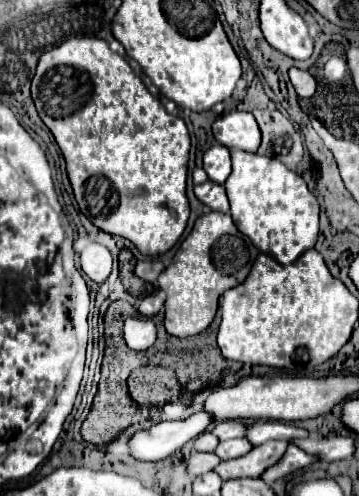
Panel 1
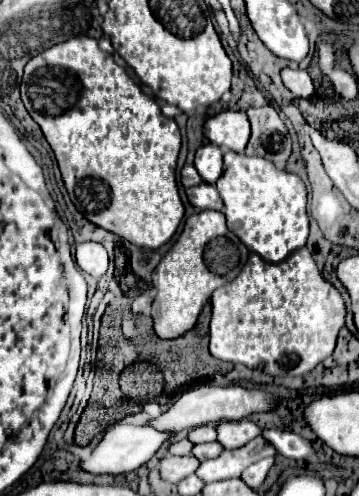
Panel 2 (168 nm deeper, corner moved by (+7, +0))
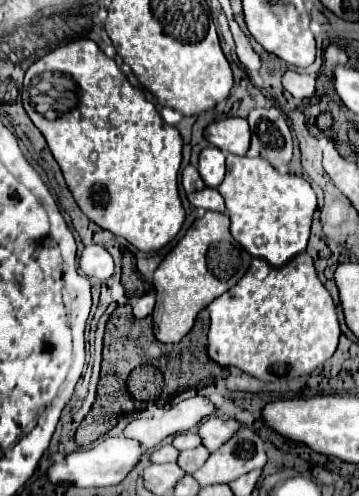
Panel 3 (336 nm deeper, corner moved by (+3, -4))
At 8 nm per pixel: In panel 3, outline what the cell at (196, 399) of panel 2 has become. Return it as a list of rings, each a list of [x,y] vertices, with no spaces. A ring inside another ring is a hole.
[[[194,396],[182,400],[160,418],[132,420],[126,426],[124,436],[138,440],[144,450],[152,450],[158,444],[162,444],[162,440],[196,428],[202,420],[210,418],[216,410],[218,406],[208,396]]]

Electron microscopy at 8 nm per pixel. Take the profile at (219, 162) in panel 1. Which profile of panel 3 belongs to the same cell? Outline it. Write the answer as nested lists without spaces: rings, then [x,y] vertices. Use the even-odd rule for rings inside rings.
[[[210,146],[210,148],[204,148],[200,152],[200,162],[198,162],[198,172],[204,180],[206,186],[210,188],[218,188],[220,182],[224,180],[224,172],[226,172],[226,166],[224,166],[224,152]]]

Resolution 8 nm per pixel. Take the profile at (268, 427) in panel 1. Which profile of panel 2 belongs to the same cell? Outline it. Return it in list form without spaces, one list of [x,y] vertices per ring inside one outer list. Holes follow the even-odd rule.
[[[234,420],[234,422],[220,422],[216,426],[216,440],[224,446],[224,448],[240,448],[244,446],[248,440],[256,438],[258,434],[262,434],[262,430],[250,422],[250,420]]]

